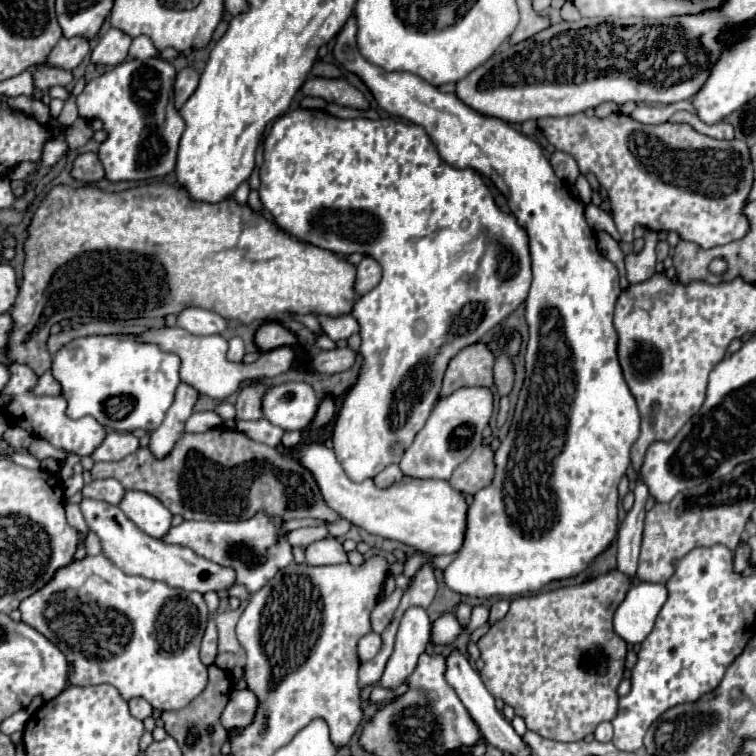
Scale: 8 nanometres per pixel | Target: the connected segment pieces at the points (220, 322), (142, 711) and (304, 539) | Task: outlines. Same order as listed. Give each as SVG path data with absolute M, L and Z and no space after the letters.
M184 308L178 314L176 324L192 334L220 334L228 326L228 322L216 312L200 310L200 308Z
M134 698L128 702L130 704L130 714L138 720L144 720L148 716L152 716L152 706L144 700L144 698Z
M324 526L298 528L298 530L292 530L292 532L286 534L288 542L290 542L292 546L300 546L300 548L306 548L308 544L312 544L312 542L316 542L316 540L320 540L320 538L324 538L324 536L328 536L328 530L326 530Z

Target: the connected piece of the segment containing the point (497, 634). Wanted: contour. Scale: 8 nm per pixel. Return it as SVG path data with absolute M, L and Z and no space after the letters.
M610 570L608 574L578 586L514 598L508 614L492 624L478 640L484 660L480 676L490 694L512 706L516 716L524 718L528 730L550 740L576 742L586 734L592 734L600 722L612 720L618 708L616 688L622 680L626 658L626 642L614 634L612 616L630 586L632 582L626 574Z

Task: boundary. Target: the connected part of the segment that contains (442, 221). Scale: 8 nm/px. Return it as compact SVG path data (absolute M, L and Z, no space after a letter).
M292 110L280 116L272 128L270 134L264 142L264 164L260 168L260 200L264 208L272 214L276 224L288 232L290 236L298 236L300 242L314 244L318 248L330 250L338 256L348 256L348 254L362 254L362 256L372 256L380 266L382 266L382 280L376 288L372 288L368 294L364 294L358 302L352 306L352 316L360 324L360 356L362 356L362 368L358 372L356 382L348 390L342 408L336 416L334 432L332 432L332 444L338 462L346 470L346 474L354 482L362 482L366 478L374 478L380 470L384 470L390 464L398 464L404 450L412 444L416 432L424 426L428 420L428 414L434 406L434 402L440 396L440 386L444 372L448 368L448 362L466 346L478 342L484 338L496 324L500 324L508 314L512 314L528 296L530 290L530 252L528 252L528 236L526 232L516 224L514 216L504 214L496 204L486 186L472 186L472 170L470 168L454 168L446 164L438 152L428 134L424 132L422 126L416 124L404 124L396 122L392 118L382 118L382 120L368 120L368 118L352 118L352 120L340 120L324 110Z

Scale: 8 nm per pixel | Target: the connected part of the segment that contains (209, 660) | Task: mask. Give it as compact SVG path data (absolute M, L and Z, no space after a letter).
M210 618L208 622L208 628L206 628L206 634L202 638L202 648L200 648L200 658L206 666L214 664L218 656L218 638L216 638L216 626L214 626L214 620Z

